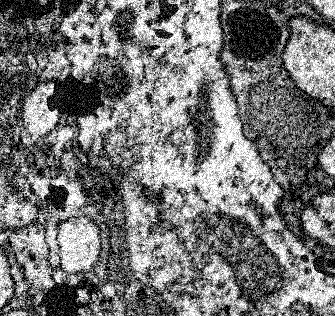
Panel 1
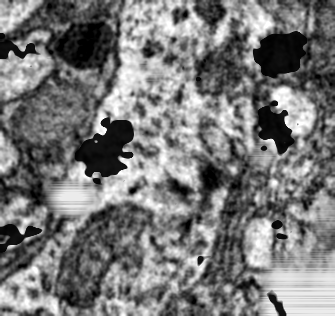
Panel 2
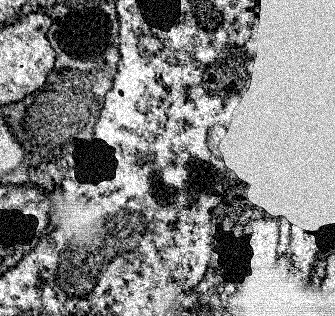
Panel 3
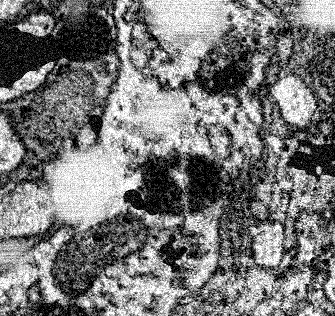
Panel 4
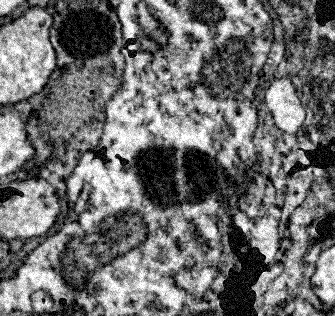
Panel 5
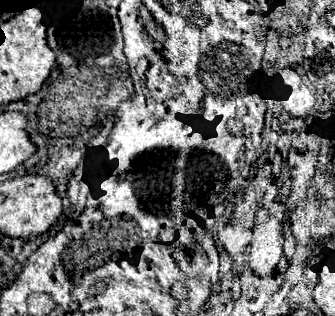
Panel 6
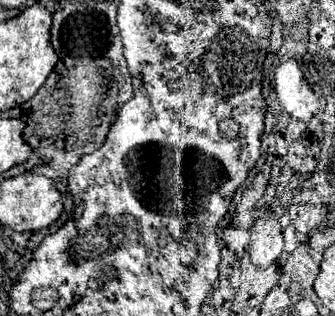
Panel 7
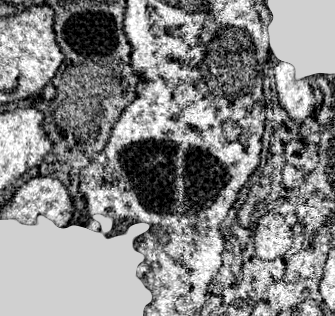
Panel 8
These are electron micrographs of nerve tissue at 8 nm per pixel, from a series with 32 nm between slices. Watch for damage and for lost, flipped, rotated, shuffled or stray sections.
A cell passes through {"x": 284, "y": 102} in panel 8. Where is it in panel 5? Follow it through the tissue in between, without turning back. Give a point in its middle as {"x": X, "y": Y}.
{"x": 288, "y": 116}

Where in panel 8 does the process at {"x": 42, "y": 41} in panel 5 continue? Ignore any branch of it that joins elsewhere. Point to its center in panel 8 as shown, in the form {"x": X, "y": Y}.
{"x": 2, "y": 64}

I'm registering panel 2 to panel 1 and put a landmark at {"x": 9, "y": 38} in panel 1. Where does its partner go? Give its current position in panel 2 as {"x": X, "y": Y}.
{"x": 328, "y": 43}

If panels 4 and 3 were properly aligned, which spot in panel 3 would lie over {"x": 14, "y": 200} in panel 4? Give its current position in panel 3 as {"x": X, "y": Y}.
{"x": 13, "y": 199}

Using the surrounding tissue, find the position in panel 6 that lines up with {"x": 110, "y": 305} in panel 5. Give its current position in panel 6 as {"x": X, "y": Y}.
{"x": 108, "y": 307}

